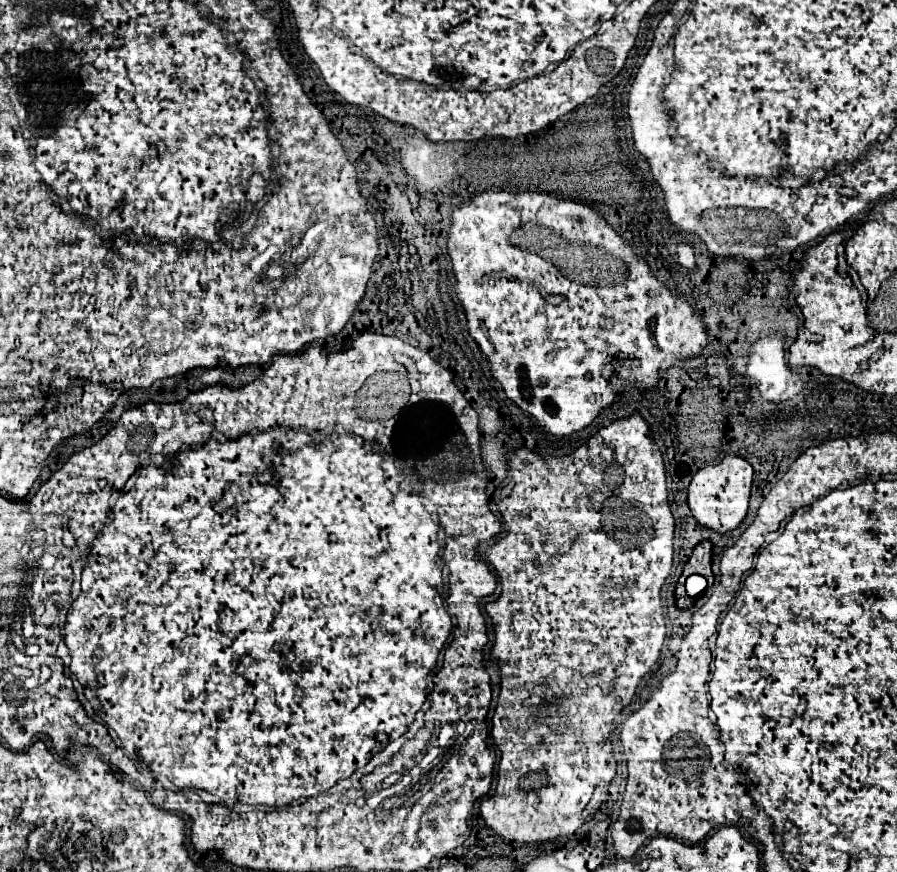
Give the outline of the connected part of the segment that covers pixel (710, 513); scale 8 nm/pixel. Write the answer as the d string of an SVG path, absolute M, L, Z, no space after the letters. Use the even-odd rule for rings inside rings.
M734 452L724 454L724 458L716 464L706 464L702 466L690 486L688 486L688 506L692 516L706 528L714 528L718 532L728 532L736 528L748 510L748 498L750 498L750 488L754 480L754 470L750 462Z

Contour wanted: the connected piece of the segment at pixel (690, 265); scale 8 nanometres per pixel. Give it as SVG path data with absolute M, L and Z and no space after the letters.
M680 244L678 246L678 262L688 268L688 270L696 270L696 262L694 262L694 252L688 244Z

